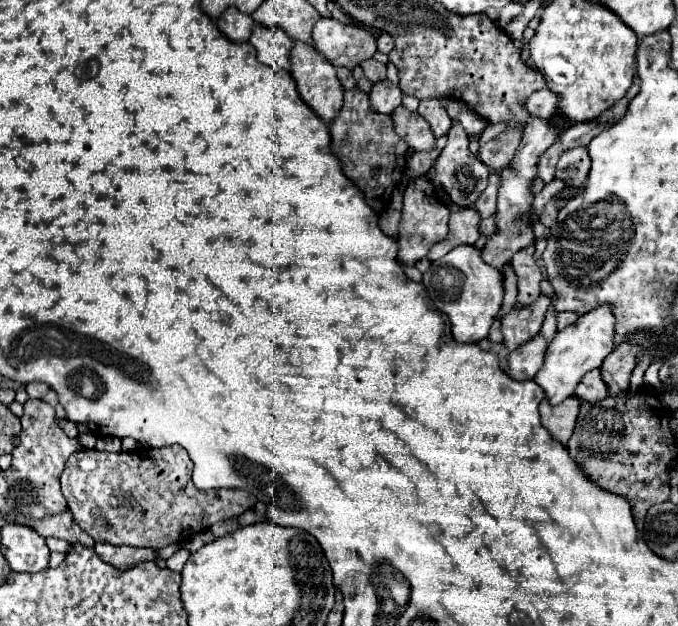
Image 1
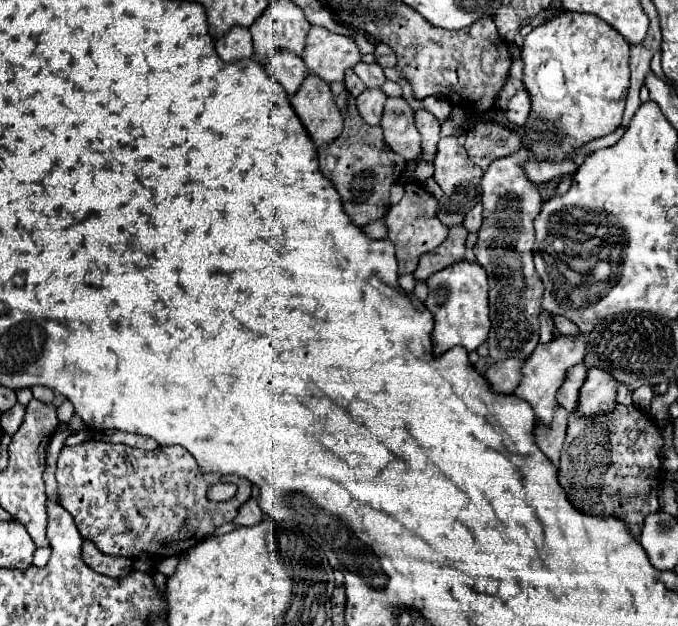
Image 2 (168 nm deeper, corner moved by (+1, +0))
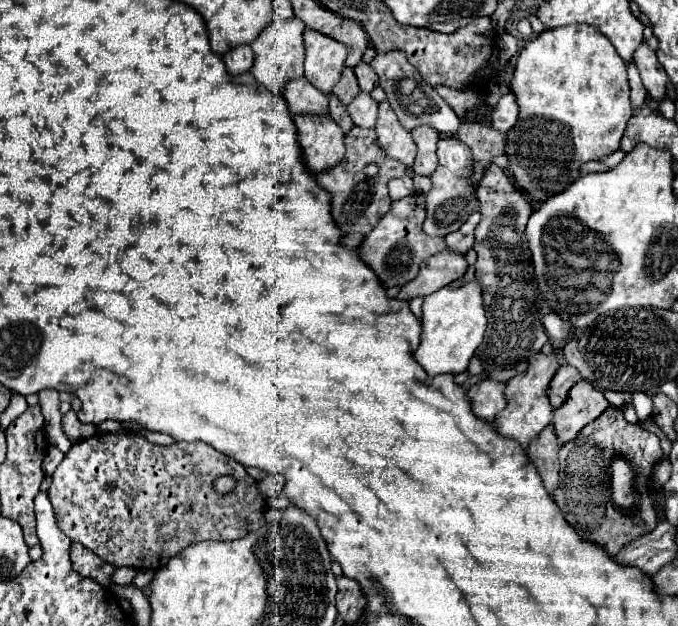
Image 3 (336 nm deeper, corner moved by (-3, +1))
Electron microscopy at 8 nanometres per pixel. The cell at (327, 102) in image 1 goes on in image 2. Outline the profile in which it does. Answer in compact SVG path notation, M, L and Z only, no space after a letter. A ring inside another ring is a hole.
M309 73L301 91L297 91L289 101L317 149L341 135L343 115L333 101L329 85L317 75Z

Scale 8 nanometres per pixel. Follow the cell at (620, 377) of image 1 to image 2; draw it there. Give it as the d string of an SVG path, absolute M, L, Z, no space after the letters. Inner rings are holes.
M589 369L587 379L581 385L581 399L577 401L579 415L599 415L615 409L617 381L601 369Z

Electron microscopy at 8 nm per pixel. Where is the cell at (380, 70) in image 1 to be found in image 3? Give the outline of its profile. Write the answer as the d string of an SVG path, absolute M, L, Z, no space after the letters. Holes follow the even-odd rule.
M359 64L353 68L359 80L359 86L363 92L371 92L375 86L379 86L379 76L375 74L375 70L369 64Z

